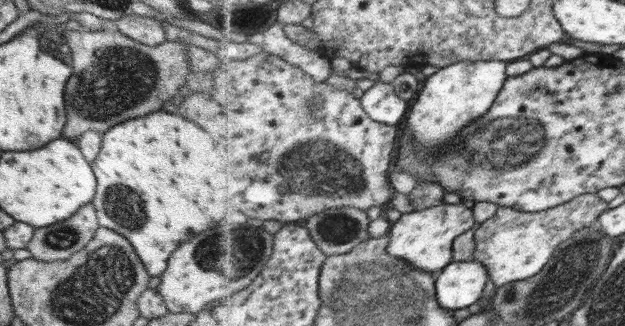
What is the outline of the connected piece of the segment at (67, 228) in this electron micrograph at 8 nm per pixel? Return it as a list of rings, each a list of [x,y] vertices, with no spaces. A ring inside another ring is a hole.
[[[85,204],[67,220],[34,228],[32,239],[25,249],[35,260],[43,262],[67,260],[91,240],[97,227],[93,205]]]

